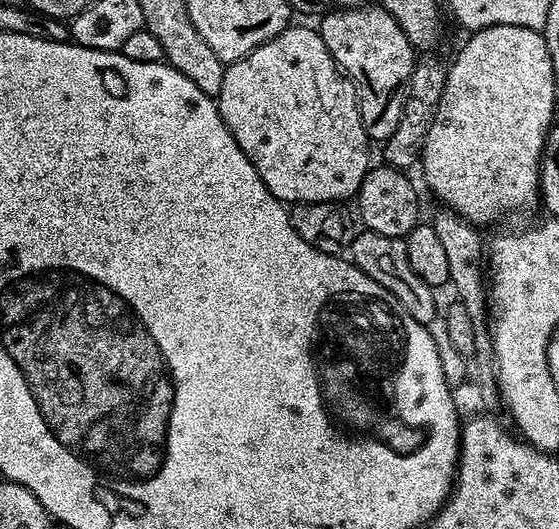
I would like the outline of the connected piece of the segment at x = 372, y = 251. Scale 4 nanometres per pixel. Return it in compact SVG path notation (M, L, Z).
M369 230L359 231L354 237L352 246L348 249L348 256L361 272L368 274L368 278L372 278L384 290L388 290L388 294L394 296L394 301L408 315L416 318L416 322L428 326L439 315L440 304L438 308L437 302L434 301L435 289L430 288L428 282L424 282L424 278L416 274L416 270L412 270L403 237L376 234Z

